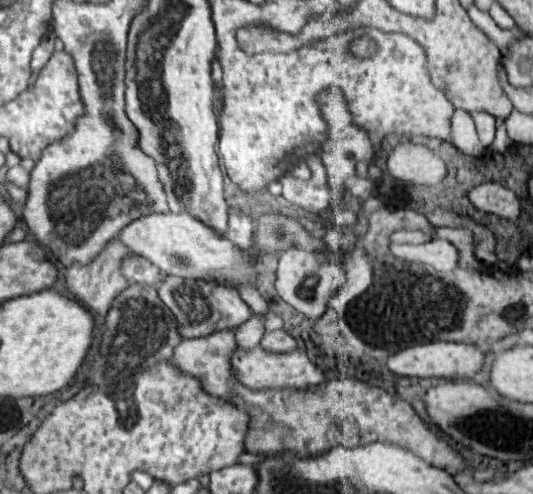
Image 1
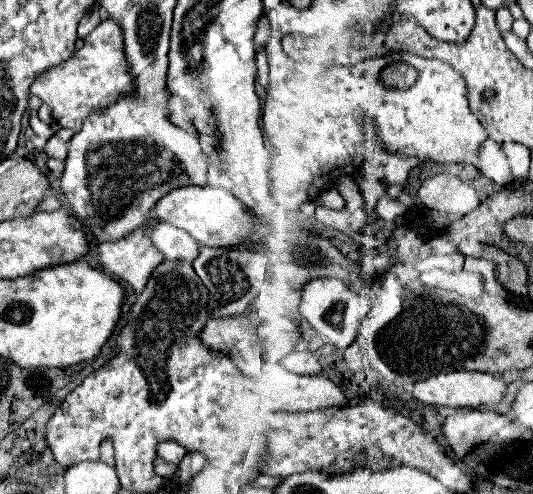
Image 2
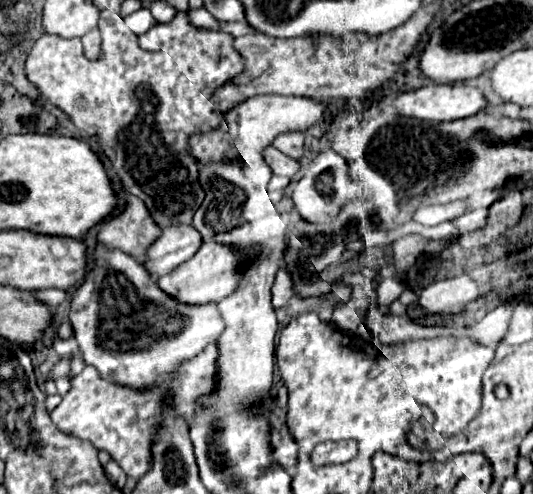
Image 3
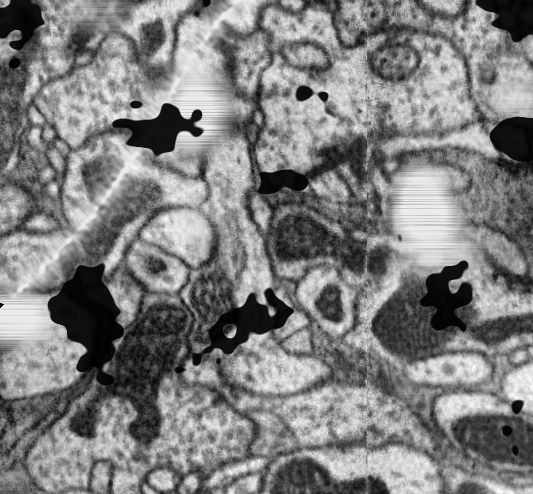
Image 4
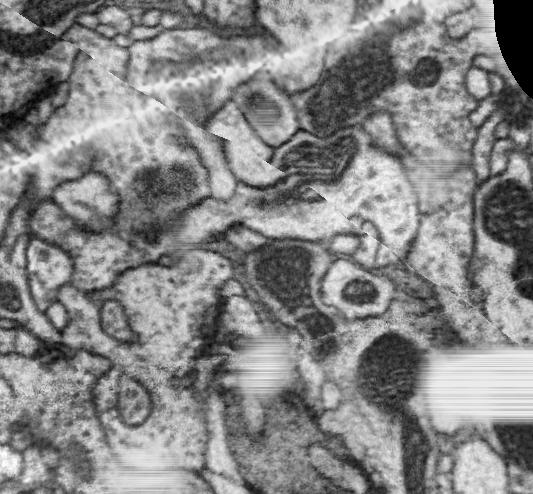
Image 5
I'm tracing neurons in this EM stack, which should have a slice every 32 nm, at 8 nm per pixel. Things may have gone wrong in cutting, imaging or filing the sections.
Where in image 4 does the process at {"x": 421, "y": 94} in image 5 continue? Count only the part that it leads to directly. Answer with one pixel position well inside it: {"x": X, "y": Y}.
{"x": 134, "y": 411}

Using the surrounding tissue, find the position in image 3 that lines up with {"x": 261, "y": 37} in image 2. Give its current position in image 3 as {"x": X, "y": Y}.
{"x": 284, "y": 442}

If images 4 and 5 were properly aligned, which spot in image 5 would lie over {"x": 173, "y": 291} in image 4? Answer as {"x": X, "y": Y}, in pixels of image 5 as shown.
{"x": 296, "y": 127}

